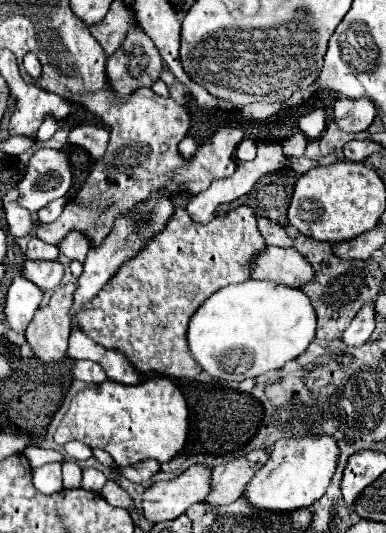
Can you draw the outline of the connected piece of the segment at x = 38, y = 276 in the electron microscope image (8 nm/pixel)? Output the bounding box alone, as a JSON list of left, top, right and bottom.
[23,262,63,290]

